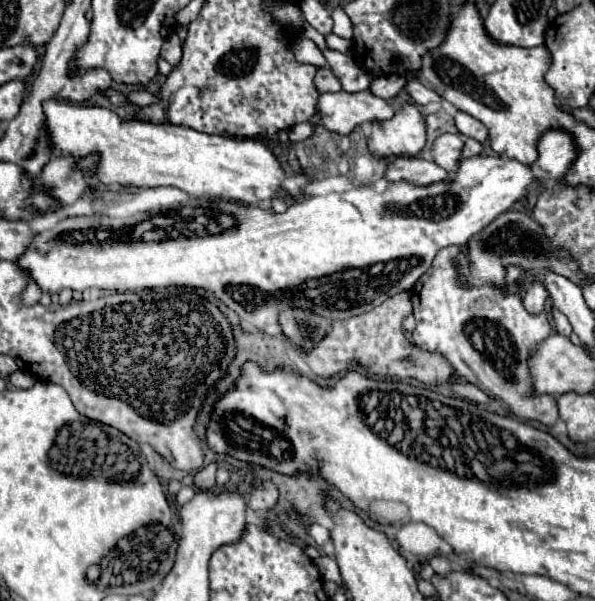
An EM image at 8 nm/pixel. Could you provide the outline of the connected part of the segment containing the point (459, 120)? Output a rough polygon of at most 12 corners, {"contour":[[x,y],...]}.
{"contour":[[466,112],[456,114],[462,136],[484,142],[486,126]]}

